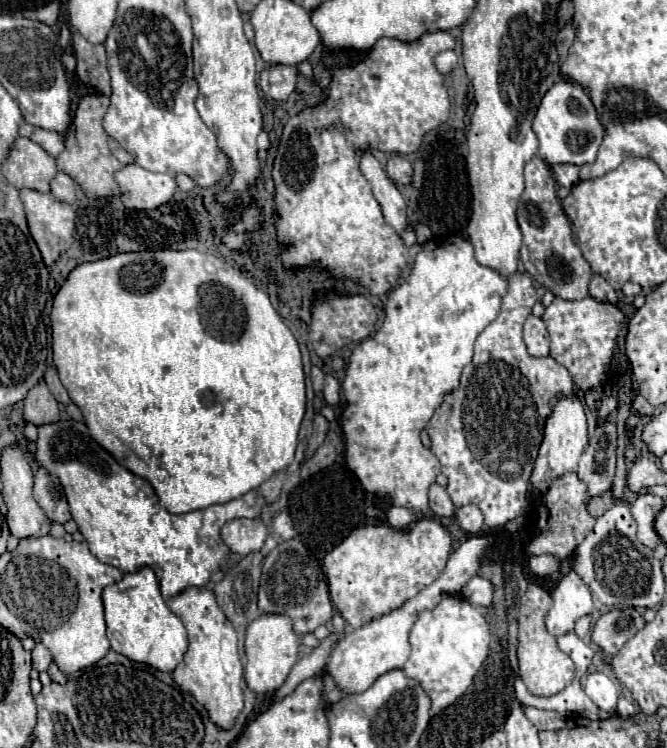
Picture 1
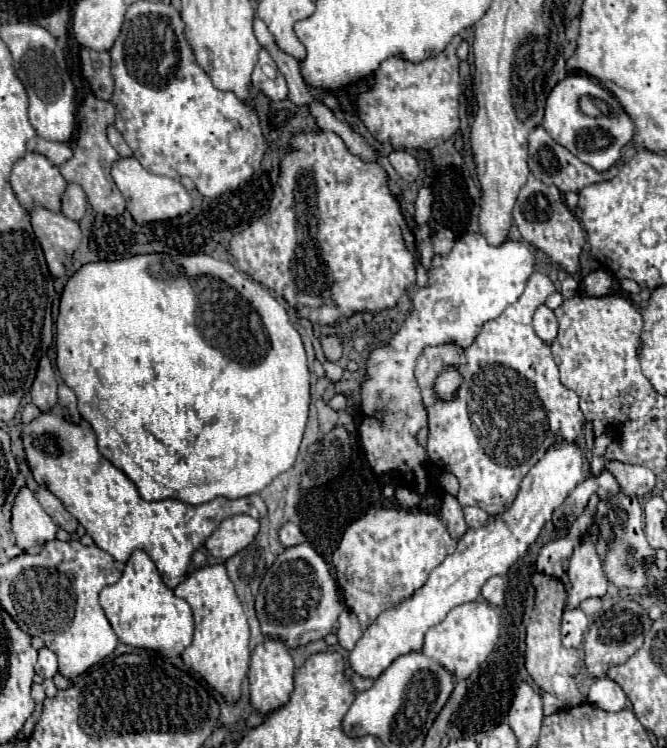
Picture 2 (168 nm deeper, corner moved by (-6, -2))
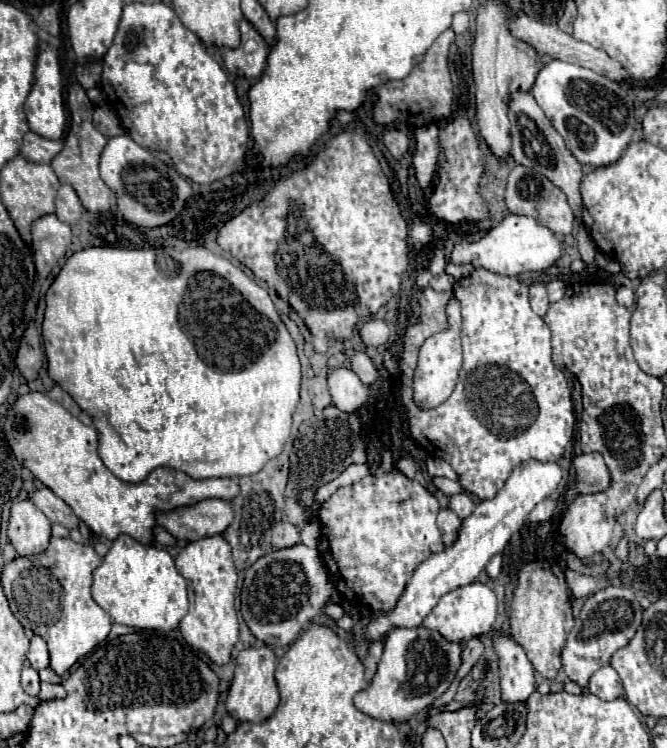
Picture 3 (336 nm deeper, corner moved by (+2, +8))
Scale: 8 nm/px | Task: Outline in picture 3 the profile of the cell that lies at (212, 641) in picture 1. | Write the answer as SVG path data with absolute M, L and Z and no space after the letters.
M211 536L191 542L179 552L175 566L179 574L187 580L189 594L189 612L179 624L183 640L191 648L203 652L213 664L227 664L233 646L239 642L239 620L235 612L237 572L233 566L229 544L223 536Z

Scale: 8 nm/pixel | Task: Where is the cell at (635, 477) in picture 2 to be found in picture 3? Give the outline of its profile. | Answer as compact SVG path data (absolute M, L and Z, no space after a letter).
M599 452L591 454L581 454L573 460L575 466L575 478L579 486L579 494L595 494L595 492L605 492L613 478L611 472Z

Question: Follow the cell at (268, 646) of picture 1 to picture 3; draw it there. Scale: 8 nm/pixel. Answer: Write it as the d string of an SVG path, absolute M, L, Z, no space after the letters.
M269 646L261 648L245 648L237 656L237 668L235 668L235 678L229 688L227 696L227 712L237 718L237 720L247 720L247 722L261 722L269 718L277 704L279 704L279 690L277 690L277 680L275 680L275 666L277 658Z

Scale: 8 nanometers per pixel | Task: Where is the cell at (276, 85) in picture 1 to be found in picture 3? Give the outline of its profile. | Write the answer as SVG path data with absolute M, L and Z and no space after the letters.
M243 20L239 28L241 28L241 44L235 50L221 48L223 60L229 58L229 68L235 72L243 70L243 76L247 80L259 80L267 66L269 48L247 20Z

